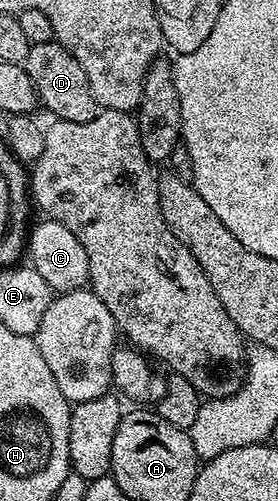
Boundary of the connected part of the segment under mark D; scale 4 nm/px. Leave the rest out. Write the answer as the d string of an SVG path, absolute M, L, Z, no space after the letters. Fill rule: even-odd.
M57 40L30 45L29 54L23 64L37 92L38 102L42 106L46 105L56 120L87 123L97 117L99 106L95 95L91 95L87 71L83 71L79 59L75 59L75 55L71 55L71 51L64 49Z

